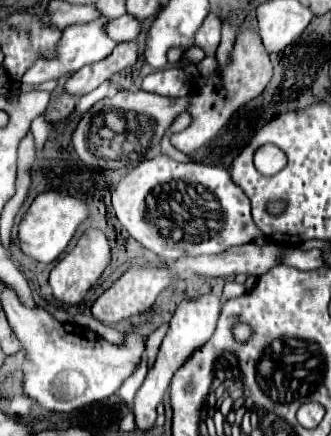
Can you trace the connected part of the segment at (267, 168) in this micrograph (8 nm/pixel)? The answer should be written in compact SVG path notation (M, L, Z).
M262 145L254 155L254 165L262 175L270 177L286 167L286 155L276 145Z

